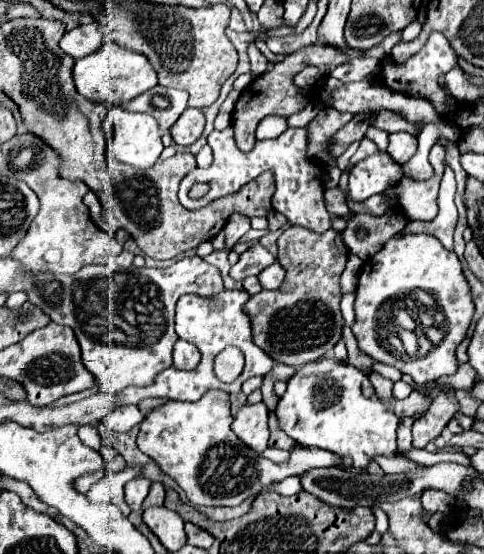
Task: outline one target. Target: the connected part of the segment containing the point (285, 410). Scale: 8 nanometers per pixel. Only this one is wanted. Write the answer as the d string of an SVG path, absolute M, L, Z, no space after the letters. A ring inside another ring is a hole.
M321 359L305 365L287 381L287 391L275 409L281 429L303 447L319 447L341 457L349 457L357 471L367 471L375 457L395 457L399 417L385 409L377 399L369 377L357 367L331 361L327 365L327 375L323 375ZM329 393L333 397L325 403Z

